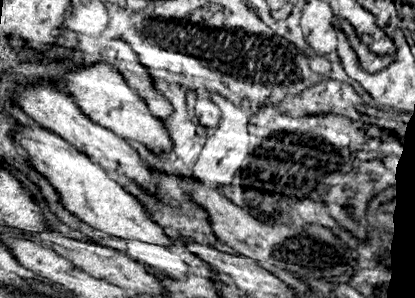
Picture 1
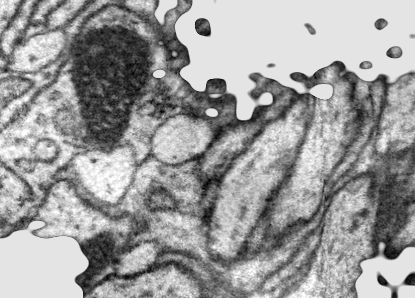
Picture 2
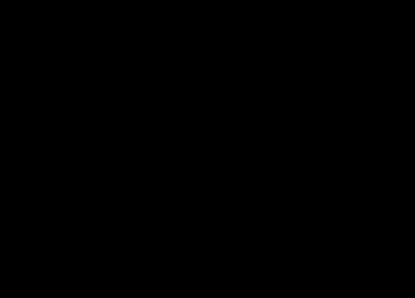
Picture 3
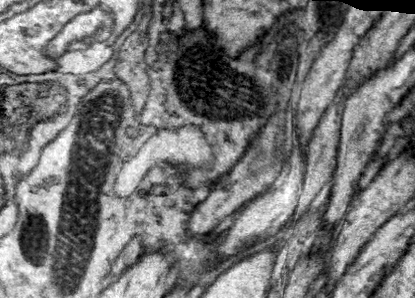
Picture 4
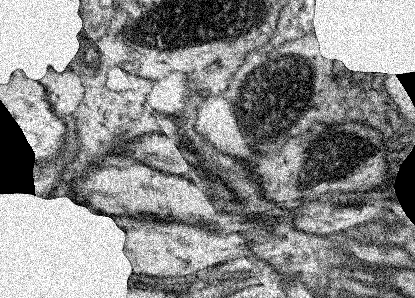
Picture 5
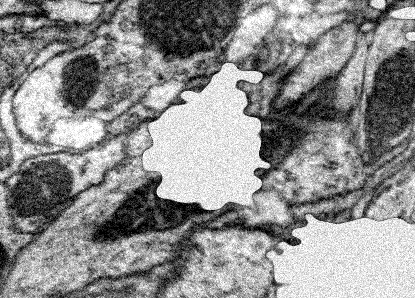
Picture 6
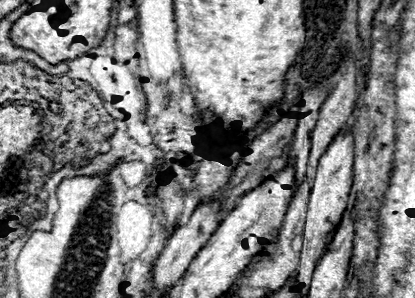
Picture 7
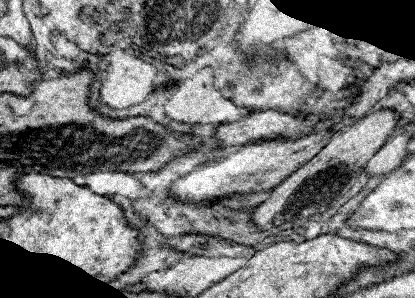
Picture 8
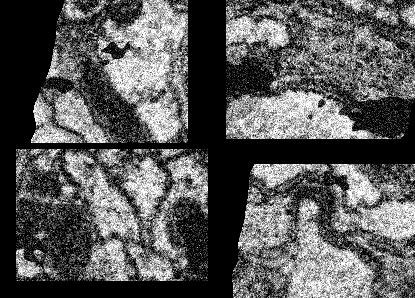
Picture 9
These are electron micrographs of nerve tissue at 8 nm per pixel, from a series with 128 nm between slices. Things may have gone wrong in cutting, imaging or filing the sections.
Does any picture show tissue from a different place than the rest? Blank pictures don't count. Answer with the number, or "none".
9

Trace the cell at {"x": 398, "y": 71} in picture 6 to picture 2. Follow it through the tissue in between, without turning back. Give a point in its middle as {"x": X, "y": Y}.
{"x": 336, "y": 117}

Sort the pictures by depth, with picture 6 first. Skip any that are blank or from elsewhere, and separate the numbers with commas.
6, 8, 2, 5, 1, 4, 7

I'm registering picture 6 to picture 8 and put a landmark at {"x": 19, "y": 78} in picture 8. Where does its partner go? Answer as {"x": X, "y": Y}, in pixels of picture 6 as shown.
{"x": 69, "y": 182}

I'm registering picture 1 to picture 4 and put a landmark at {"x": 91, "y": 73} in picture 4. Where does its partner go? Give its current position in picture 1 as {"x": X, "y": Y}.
{"x": 300, "y": 50}

